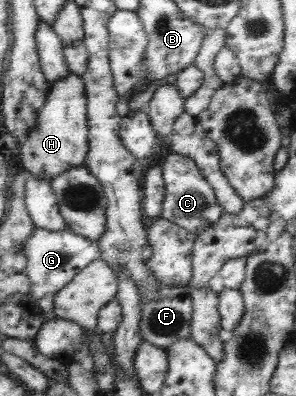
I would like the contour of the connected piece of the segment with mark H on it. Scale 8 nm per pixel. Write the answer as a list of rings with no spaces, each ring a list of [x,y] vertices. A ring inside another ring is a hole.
[[[70,72],[65,78],[51,83],[46,103],[39,109],[38,121],[31,128],[27,138],[20,143],[20,158],[23,169],[35,177],[53,179],[71,166],[82,166],[88,155],[88,124],[84,82],[80,76]]]

